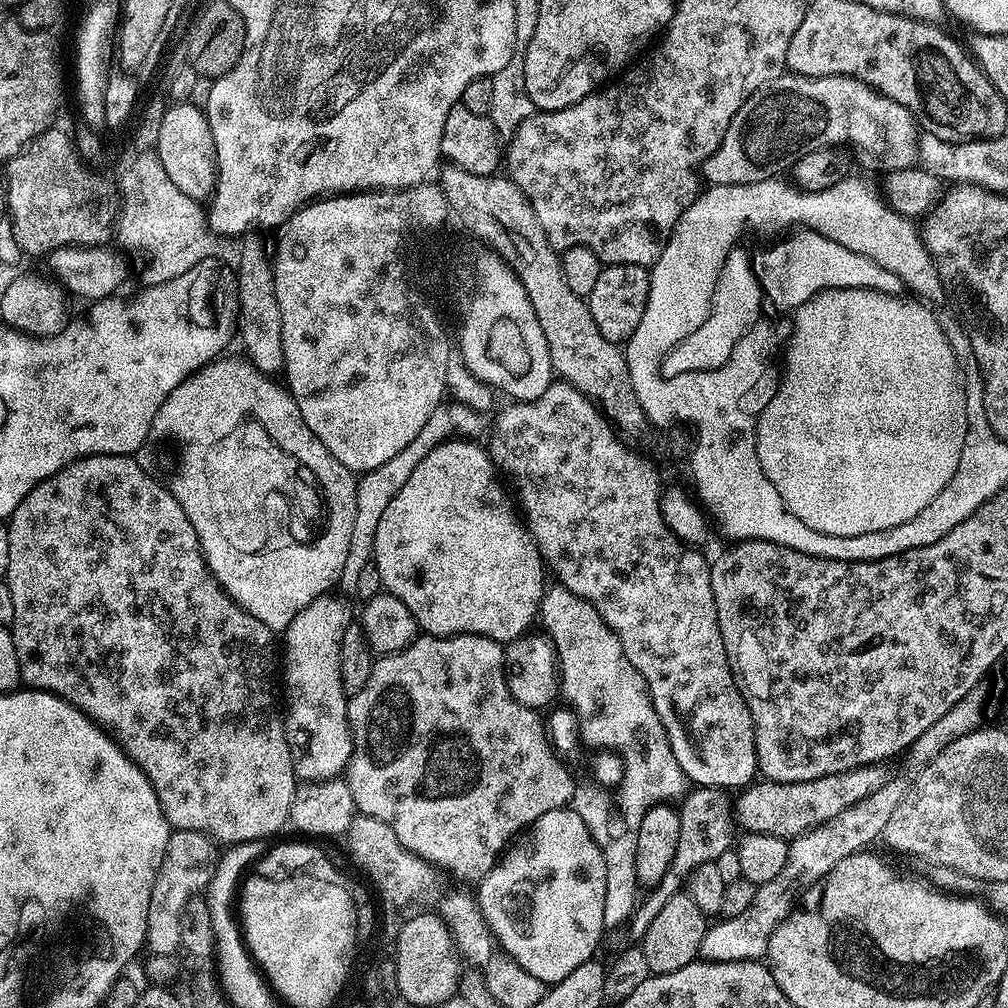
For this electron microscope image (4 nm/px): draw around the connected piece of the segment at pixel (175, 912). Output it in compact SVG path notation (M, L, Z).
M173 831L150 900L146 948L152 956L172 958L176 951L181 951L183 912L192 898L199 897L211 882L218 859L218 848L215 847L212 837L202 832Z

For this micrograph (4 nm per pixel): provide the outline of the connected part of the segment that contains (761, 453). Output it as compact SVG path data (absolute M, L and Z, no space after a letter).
M827 288L825 292L806 301L801 308L795 309L784 377L756 420L756 449L762 474L770 478L770 483L774 485L774 490L778 490L782 502L786 502L790 514L794 514L794 518L802 518L810 530L839 536L870 534L870 530L890 530L914 518L918 510L926 510L926 506L930 506L930 502L942 494L942 486L954 478L954 470L958 470L958 458L962 458L962 442L966 442L968 425L960 363L948 342L945 327L932 314L933 309L915 299L900 299L904 298L887 292L874 292L869 288Z

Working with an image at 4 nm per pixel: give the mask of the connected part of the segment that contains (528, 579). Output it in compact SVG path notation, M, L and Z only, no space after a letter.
M472 438L445 440L414 466L406 486L390 498L390 506L382 513L372 559L383 591L406 602L406 610L414 614L417 625L427 635L467 634L511 642L523 637L532 620L534 624L537 619L546 591L546 561L521 513L512 509L489 449L476 443L480 442Z

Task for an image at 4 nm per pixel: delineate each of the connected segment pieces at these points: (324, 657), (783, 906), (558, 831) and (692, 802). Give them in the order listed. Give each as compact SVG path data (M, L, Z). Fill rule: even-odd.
M325 594L318 597L314 602L310 602L310 606L306 606L296 615L294 622L290 622L290 626L283 633L284 639L284 664L282 660L282 684L288 687L288 708L286 704L286 715L284 716L284 733L288 739L290 746L290 754L292 761L296 767L297 777L301 781L312 780L308 782L332 782L335 776L345 771L348 766L348 760L352 757L352 728L348 725L348 701L349 697L344 695L344 687L342 686L342 674L340 673L340 647L342 646L342 634L346 630L348 624L353 623L354 612L348 609L348 604L344 600L339 600L336 594Z
M891 779L885 788L870 794L870 798L854 802L854 806L830 818L830 822L822 822L811 831L796 836L788 845L786 866L782 868L782 874L778 874L774 882L766 882L757 887L754 902L745 912L721 919L721 924L713 923L702 938L700 956L718 962L763 961L767 957L770 938L776 928L804 899L804 893L828 876L830 870L842 862L842 858L850 858L850 854L865 851L875 840L879 841L883 837L886 822L890 822L894 810L898 810L898 802L904 800L909 787L907 779Z
M565 806L558 810L550 810L550 814L542 814L542 818L538 818L533 824L529 824L526 831L516 840L520 848L515 846L516 852L511 852L512 856L504 852L508 857L505 860L501 855L500 861L504 864L504 888L478 888L478 899L480 909L486 918L488 927L491 928L496 943L503 951L507 952L512 959L518 962L518 966L522 966L530 974L534 974L534 978L538 978L544 985L551 986L562 982L562 978L566 978L566 974L574 974L577 966L582 966L582 962L593 959L597 955L596 947L600 944L600 935L606 932L604 919L602 918L602 906L606 902L606 862L604 861L604 852L596 844L596 839L590 834L588 829L588 821L582 815L571 812L571 807Z
M701 788L693 789L692 794L687 793L679 805L679 838L678 846L675 848L674 861L671 862L671 870L663 875L662 879L657 883L646 900L644 899L637 905L631 919L626 928L626 933L633 939L633 943L641 943L646 931L649 930L651 922L654 922L655 917L666 906L670 898L674 894L683 891L685 880L692 875L698 867L706 864L715 863L718 858L732 846L732 822L731 819L724 818L727 810L729 813L729 805L722 803L724 796L721 789L716 788Z

